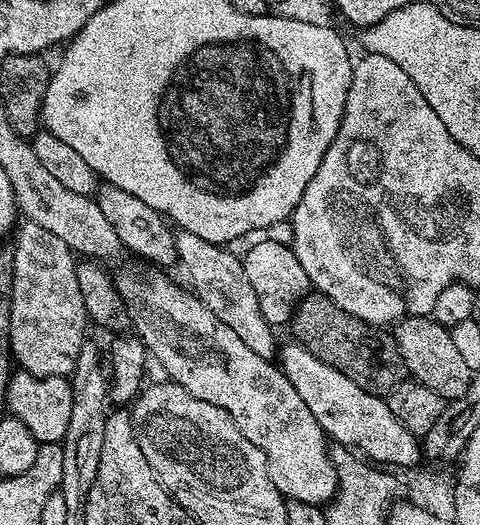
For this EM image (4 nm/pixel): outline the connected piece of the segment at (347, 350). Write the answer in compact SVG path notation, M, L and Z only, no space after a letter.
M311 291L299 302L289 322L289 329L295 336L292 338L303 345L305 351L317 355L321 363L341 371L341 375L349 375L357 387L378 397L386 398L393 387L408 376L401 351L390 332L349 315L349 311L341 311L341 307L337 307L337 303L330 301L323 293Z

